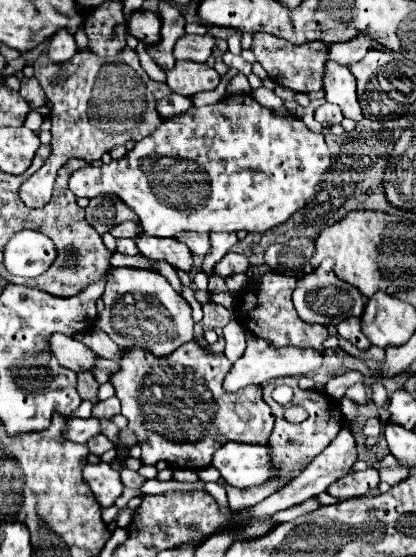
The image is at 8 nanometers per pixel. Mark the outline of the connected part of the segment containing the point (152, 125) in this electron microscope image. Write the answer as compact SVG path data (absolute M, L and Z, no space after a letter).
M131 48L119 52L117 60L111 64L105 64L105 60L85 50L77 52L69 64L49 64L37 58L33 68L35 78L51 102L53 152L43 168L21 186L19 196L27 208L43 208L51 200L55 176L69 158L81 158L91 164L101 160L101 156L117 144L125 144L129 140L139 142L163 124L163 118L155 110L155 102L171 94L169 86L163 82L153 82L141 68L139 58Z

